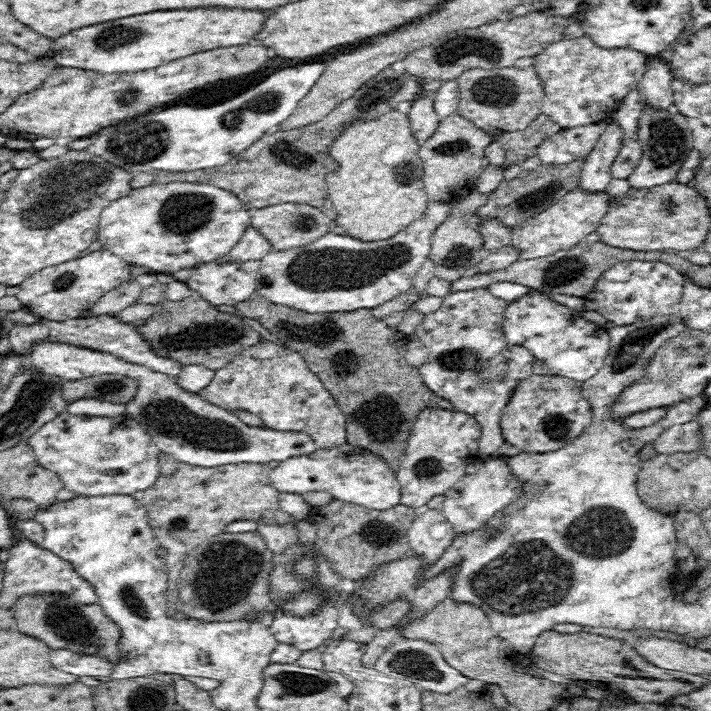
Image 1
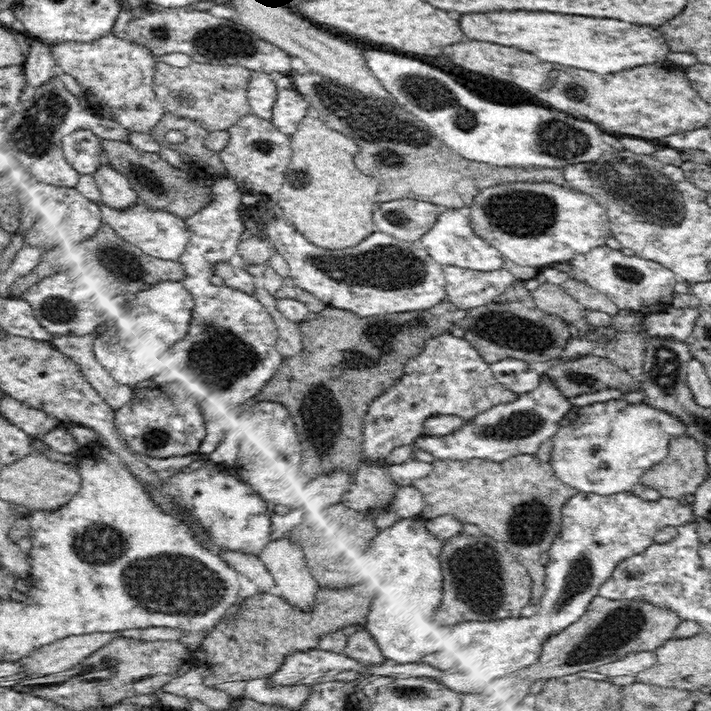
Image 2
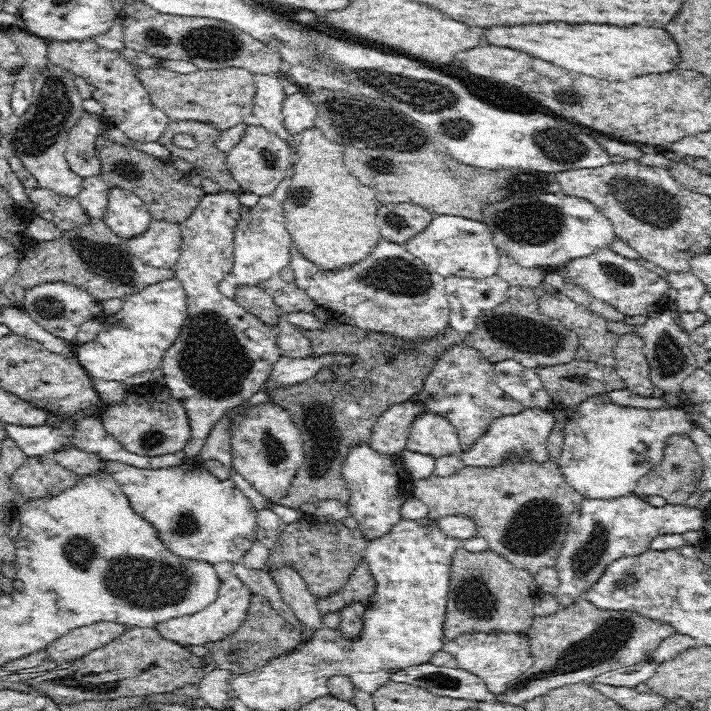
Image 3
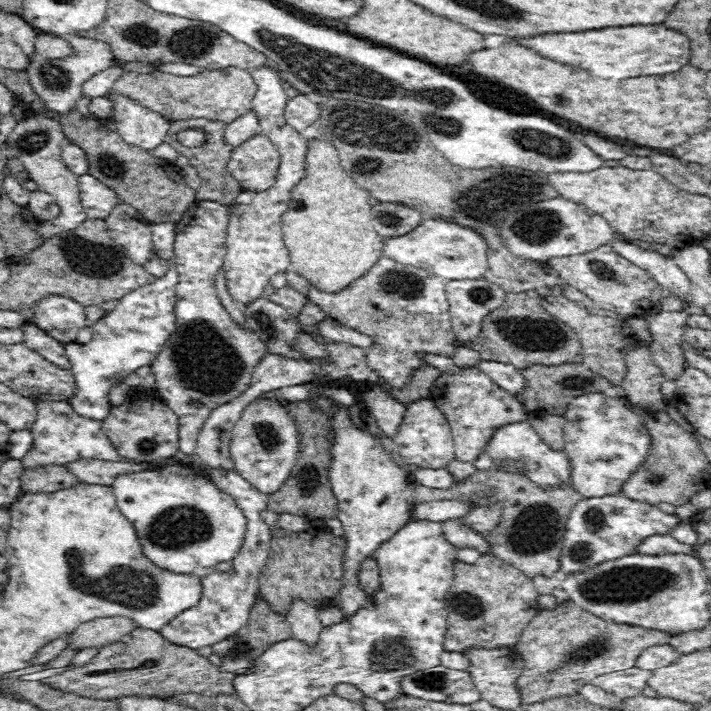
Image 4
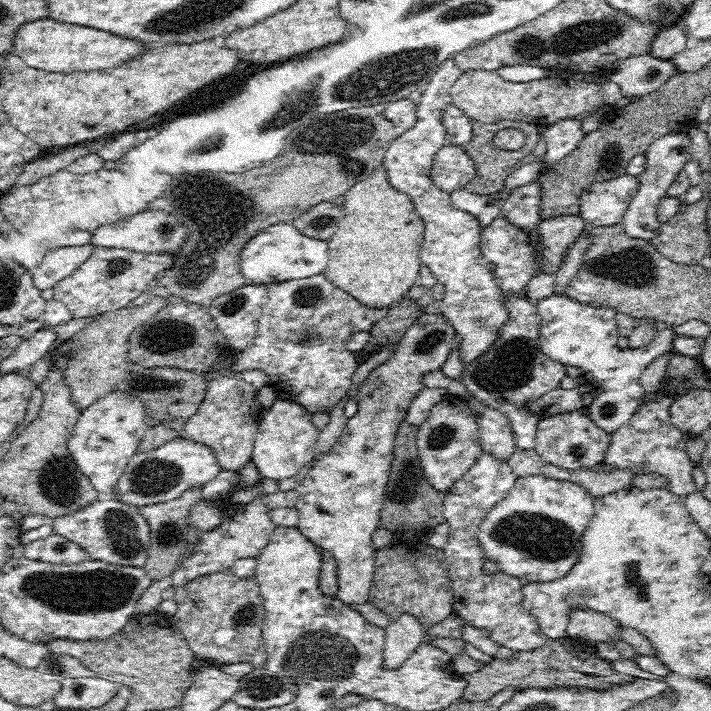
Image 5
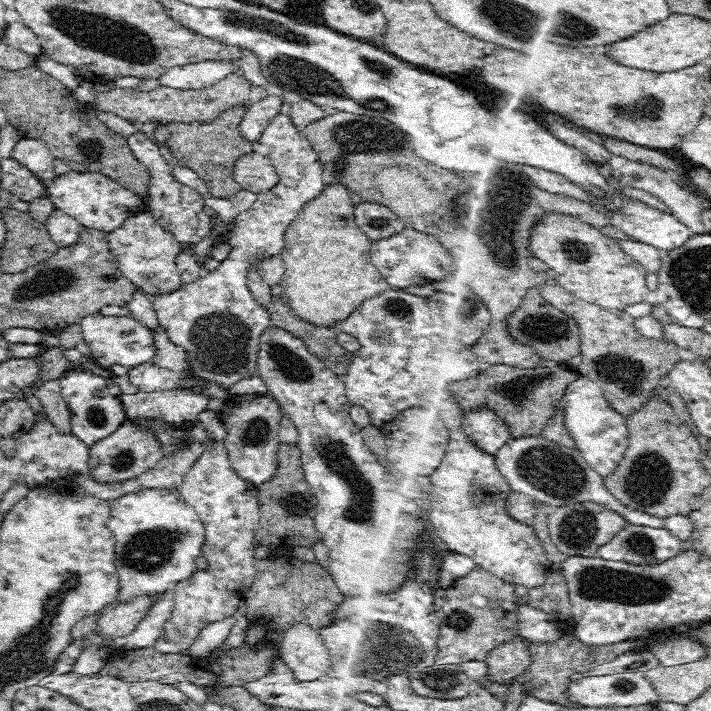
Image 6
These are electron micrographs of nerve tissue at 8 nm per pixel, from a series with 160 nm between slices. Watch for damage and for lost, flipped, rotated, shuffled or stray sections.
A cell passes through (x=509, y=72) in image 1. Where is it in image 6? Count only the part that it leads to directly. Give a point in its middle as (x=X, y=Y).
(x=164, y=104)

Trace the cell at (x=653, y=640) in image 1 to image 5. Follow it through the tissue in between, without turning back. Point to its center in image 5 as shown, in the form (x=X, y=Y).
(x=595, y=628)

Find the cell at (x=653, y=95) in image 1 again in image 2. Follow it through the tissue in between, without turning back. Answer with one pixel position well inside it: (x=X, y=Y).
(x=39, y=68)

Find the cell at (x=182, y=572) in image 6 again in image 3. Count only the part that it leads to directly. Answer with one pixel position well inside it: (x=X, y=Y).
(x=199, y=517)

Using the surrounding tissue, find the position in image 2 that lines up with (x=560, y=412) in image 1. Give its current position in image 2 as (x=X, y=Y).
(x=154, y=417)

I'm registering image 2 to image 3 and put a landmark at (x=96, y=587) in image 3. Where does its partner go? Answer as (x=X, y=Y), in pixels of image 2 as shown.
(x=100, y=592)

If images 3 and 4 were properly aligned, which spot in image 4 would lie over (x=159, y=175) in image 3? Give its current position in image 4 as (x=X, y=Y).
(x=159, y=175)

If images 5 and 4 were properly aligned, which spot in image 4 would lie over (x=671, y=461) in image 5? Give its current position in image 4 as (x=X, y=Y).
(x=35, y=458)

